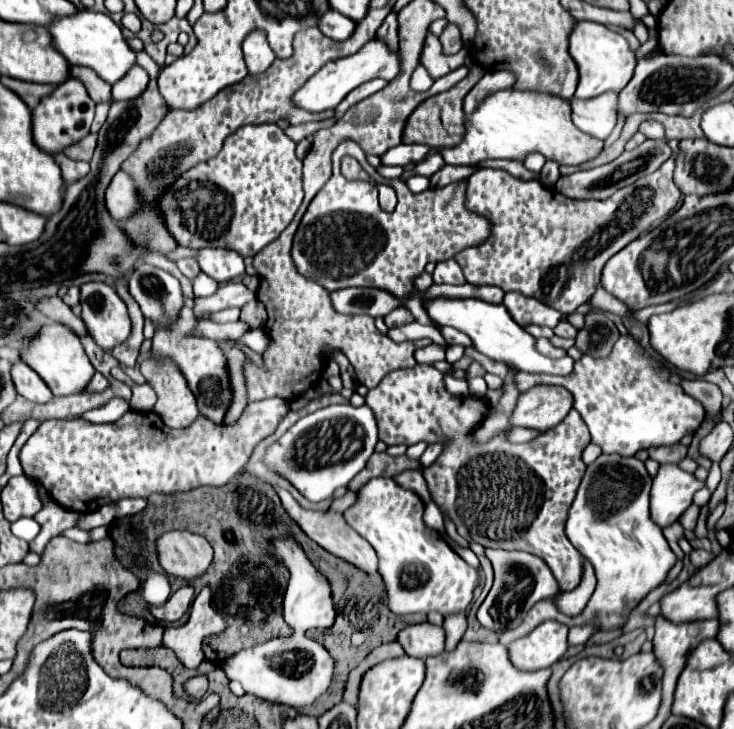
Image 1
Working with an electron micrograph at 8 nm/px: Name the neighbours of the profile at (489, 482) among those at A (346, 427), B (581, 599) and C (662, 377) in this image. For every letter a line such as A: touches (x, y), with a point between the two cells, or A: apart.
A: touches (375, 419)
B: touches (582, 577)
C: touches (583, 422)

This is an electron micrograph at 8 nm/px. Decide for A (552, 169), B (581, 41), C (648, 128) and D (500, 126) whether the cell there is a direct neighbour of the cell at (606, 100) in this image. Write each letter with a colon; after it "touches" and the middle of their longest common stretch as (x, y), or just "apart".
A: apart
B: touches (596, 96)
C: apart
D: touches (578, 127)

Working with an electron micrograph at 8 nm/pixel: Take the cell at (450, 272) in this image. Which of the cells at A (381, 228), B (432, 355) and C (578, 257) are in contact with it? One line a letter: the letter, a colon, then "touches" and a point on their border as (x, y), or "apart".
A: touches (445, 259)
B: apart
C: touches (461, 268)

